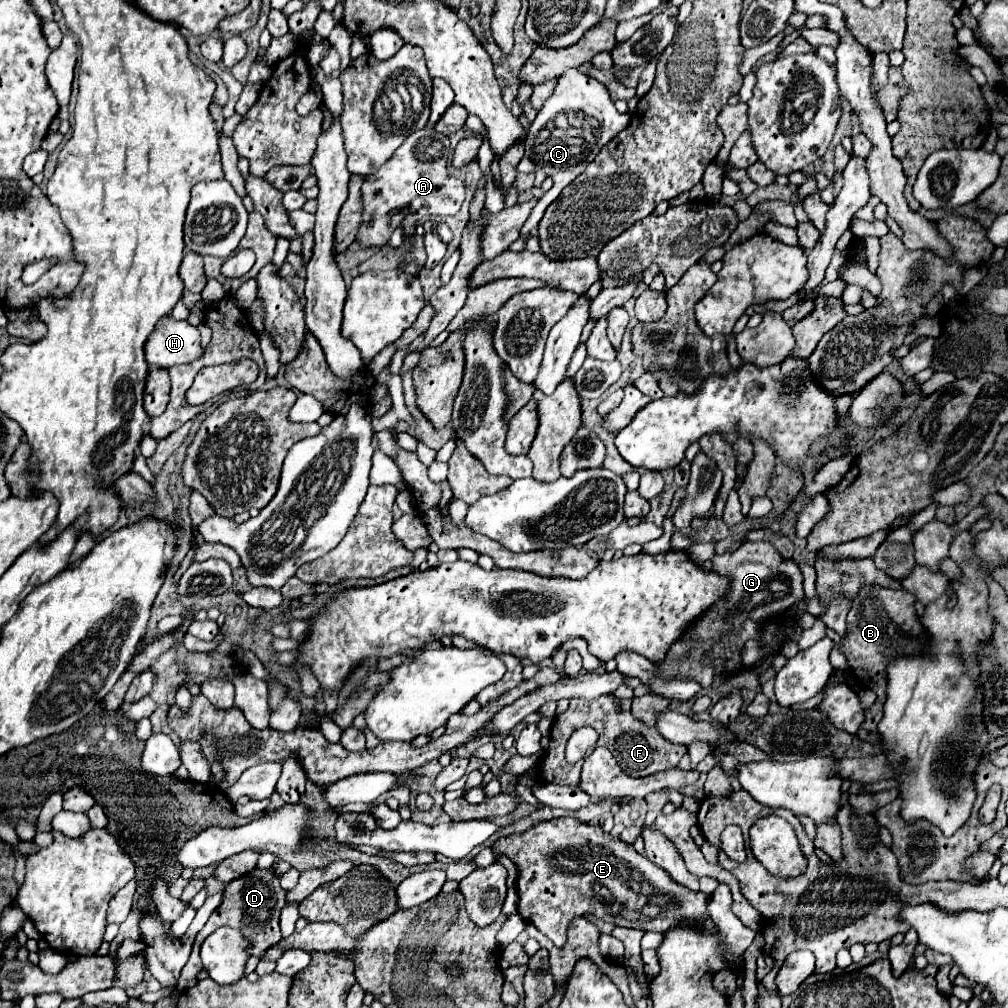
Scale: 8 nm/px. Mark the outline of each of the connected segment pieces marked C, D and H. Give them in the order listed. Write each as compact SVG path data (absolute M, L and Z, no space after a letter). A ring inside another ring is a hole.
M570 68L566 74L562 74L562 78L558 78L558 86L556 86L554 94L544 102L536 120L530 124L530 130L528 130L528 136L524 142L524 146L526 146L524 154L554 180L554 188L548 190L538 200L521 228L521 238L528 239L530 230L538 227L544 210L550 206L550 202L556 200L560 196L560 192L576 176L580 176L586 170L586 166L596 158L596 154L602 150L602 146L606 146L614 136L618 136L618 132L622 132L626 128L626 124L630 124L630 116L632 116L631 113L622 114L614 108L614 102L610 100L610 94L604 84L600 84L594 78L584 76L576 68ZM576 112L582 112L586 118L594 118L596 122L586 124L586 120L580 118L582 122L568 124L568 116L564 116L564 114L576 114Z
M256 868L254 872L250 872L250 876L242 876L238 880L232 880L230 884L226 884L222 904L212 912L212 916L206 922L206 926L196 934L196 940L194 940L188 962L181 971L177 988L190 988L197 983L197 975L203 970L199 954L201 944L206 936L210 936L220 926L232 926L232 928L238 928L238 930L246 932L246 936L254 936L254 952L252 952L252 956L258 956L258 958L268 948L278 944L282 940L278 918L280 918L280 910L284 908L284 904L286 904L286 892L280 888L278 876L272 870Z
M172 316L158 324L146 342L146 360L150 368L172 368L198 360L204 354L200 332L188 322L178 322Z

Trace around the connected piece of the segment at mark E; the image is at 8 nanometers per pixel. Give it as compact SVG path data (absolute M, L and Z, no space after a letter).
M570 816L556 818L550 822L542 822L524 834L514 834L510 838L496 840L492 852L494 858L498 858L500 854L508 856L518 870L518 878L516 878L518 914L526 922L534 924L542 934L546 934L558 948L564 946L568 922L574 916L588 916L588 914L604 922L612 922L614 926L626 926L644 932L652 930L664 934L676 928L678 924L696 926L710 934L716 932L716 926L706 910L708 906L706 894L690 892L688 888L674 884L674 880L670 880L670 876L662 872L662 868L654 866L646 856L638 854L634 846L624 844L620 838L614 838L612 834L606 834L600 826L582 824L580 820Z

